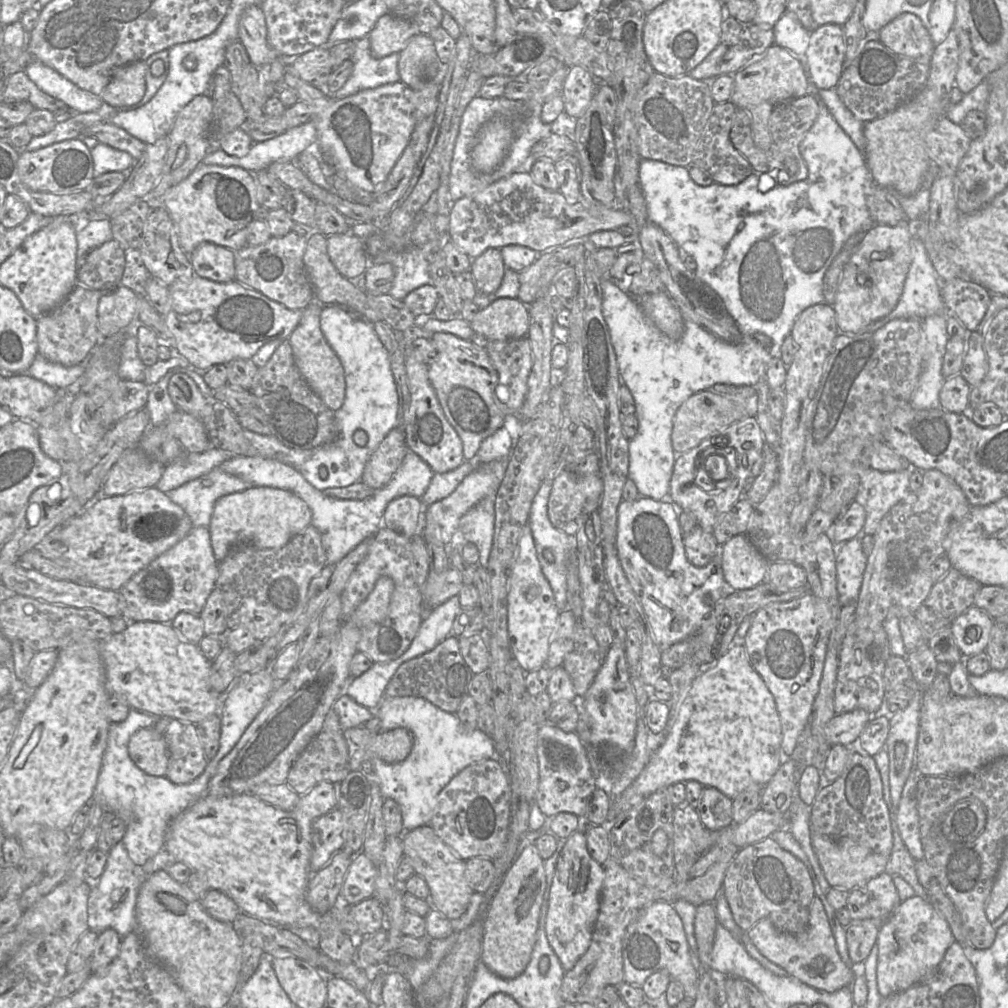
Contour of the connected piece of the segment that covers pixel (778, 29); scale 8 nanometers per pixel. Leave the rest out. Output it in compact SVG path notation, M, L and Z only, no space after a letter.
M785 11L773 26L774 44L785 48L801 64L809 77L806 50L809 44L810 31L805 29L796 15Z

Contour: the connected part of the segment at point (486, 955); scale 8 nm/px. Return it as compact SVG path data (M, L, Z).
M535 844L526 847L504 875L484 914L481 961L503 979L514 979L526 969L537 938L546 888L544 860Z

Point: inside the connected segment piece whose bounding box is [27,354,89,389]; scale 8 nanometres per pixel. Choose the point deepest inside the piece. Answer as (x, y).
(55, 375)

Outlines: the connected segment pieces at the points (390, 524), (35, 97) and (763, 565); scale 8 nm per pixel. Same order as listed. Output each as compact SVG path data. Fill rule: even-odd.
M410 495L398 497L386 507L383 526L412 539L420 533L424 509L420 498Z
M24 72L14 73L4 81L4 100L1 102L28 102L35 109L48 110L55 113L59 110L70 110L68 106L41 91Z
M738 534L719 549L724 578L732 590L746 590L767 580L771 562L752 544L746 534Z

